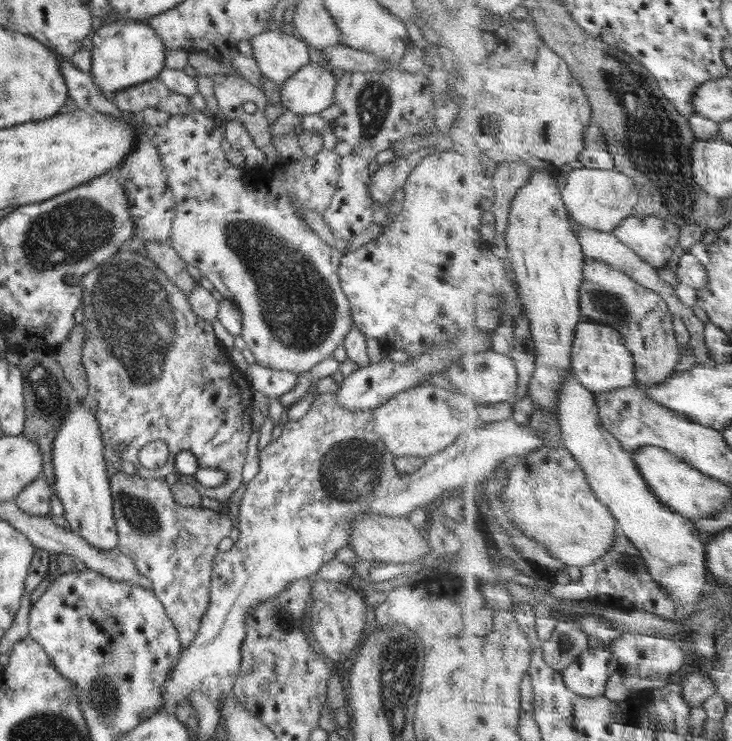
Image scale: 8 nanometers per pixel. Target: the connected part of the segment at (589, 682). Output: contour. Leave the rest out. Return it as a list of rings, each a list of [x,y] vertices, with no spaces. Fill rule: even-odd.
[[[609,644],[585,650],[568,668],[562,671],[566,685],[579,695],[598,698],[608,691],[610,677],[621,669],[621,662]]]

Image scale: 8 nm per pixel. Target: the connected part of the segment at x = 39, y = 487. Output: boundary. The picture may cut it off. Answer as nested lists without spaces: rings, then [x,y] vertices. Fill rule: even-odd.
[[[38,478],[28,483],[28,486],[14,498],[14,502],[20,510],[32,516],[48,517],[52,514],[50,498],[56,496],[54,486],[55,481],[50,485],[46,479]]]

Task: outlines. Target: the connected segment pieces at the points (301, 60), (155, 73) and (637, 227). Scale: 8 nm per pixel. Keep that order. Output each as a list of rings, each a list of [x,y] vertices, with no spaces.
[[[279,29],[262,32],[262,34],[251,38],[249,42],[254,48],[252,58],[257,62],[260,72],[268,80],[272,80],[278,85],[282,85],[282,82],[286,82],[286,78],[292,77],[294,72],[298,72],[302,66],[310,62],[307,42]]]
[[[117,19],[93,31],[88,40],[92,54],[91,70],[88,72],[94,84],[107,96],[142,84],[159,76],[165,67],[165,46],[162,39],[146,24],[146,21]]]
[[[633,214],[614,230],[625,245],[638,252],[655,268],[668,268],[680,240],[680,227],[660,216],[640,217]]]

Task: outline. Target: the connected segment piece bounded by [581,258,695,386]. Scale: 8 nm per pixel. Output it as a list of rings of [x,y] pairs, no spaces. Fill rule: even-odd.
[[[588,258],[581,296],[582,324],[599,322],[624,334],[626,345],[633,350],[637,361],[639,383],[645,386],[662,385],[677,373],[676,366],[684,358],[695,356],[692,344],[686,347],[678,339],[676,317],[666,300],[657,291],[645,288],[636,278],[618,271],[603,260]]]

